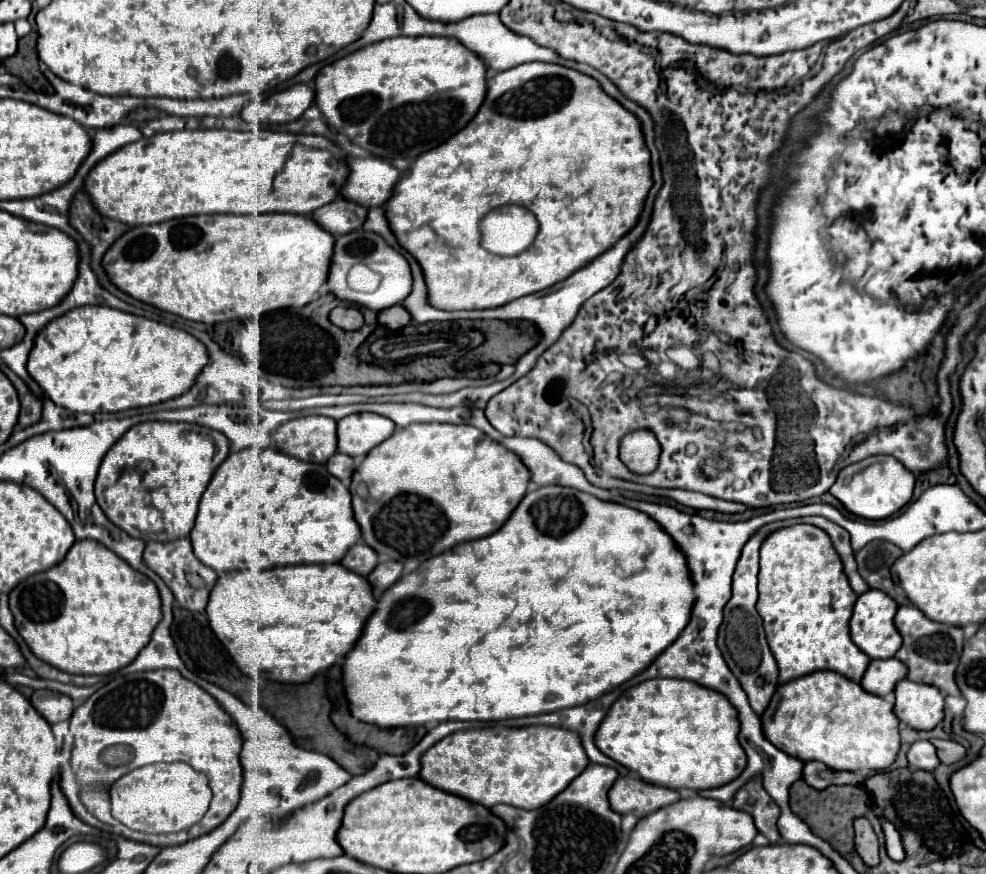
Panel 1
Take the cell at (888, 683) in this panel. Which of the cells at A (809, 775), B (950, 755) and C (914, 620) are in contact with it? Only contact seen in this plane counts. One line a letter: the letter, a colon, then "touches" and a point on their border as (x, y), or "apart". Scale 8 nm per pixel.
A: apart
B: apart
C: touches (904, 664)

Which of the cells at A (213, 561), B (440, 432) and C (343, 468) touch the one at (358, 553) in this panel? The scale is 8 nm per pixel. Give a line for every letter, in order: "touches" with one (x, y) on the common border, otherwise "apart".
A: touches (348, 550)
B: touches (369, 546)
C: apart

